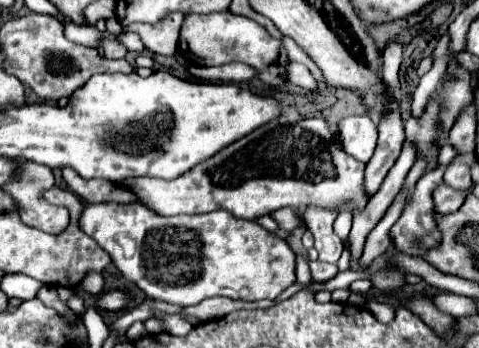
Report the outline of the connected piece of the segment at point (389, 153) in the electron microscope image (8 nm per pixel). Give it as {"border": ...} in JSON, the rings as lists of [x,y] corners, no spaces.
{"border":[[[391,101],[389,111],[379,121],[379,139],[375,153],[365,167],[363,183],[367,189],[367,197],[373,197],[379,191],[387,171],[393,167],[393,163],[399,157],[403,143],[405,143],[405,131],[399,115],[399,103]]]}

